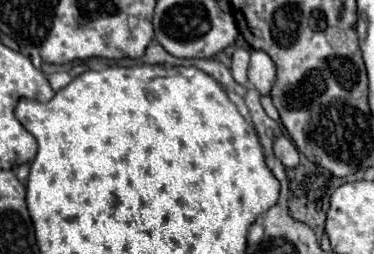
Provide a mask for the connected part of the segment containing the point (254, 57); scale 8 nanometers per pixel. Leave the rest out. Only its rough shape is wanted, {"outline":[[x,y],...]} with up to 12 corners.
{"outline":[[251,50],[249,84],[269,96],[275,64],[263,50]]}

